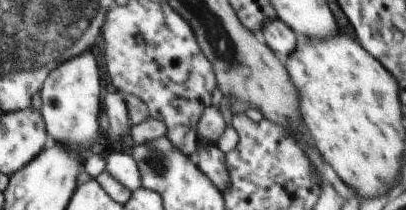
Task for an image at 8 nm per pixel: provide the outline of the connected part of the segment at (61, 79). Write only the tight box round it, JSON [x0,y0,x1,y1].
[40,50,101,156]

